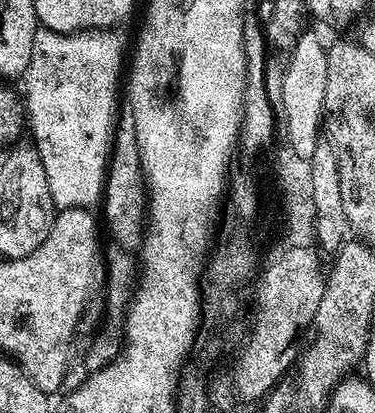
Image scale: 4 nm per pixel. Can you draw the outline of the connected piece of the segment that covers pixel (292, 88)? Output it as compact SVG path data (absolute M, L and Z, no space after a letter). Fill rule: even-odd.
M304 32L296 42L296 47L289 51L291 59L287 62L287 71L283 74L283 106L281 102L281 114L287 117L287 138L286 145L293 148L293 151L308 160L313 156L317 148L318 140L321 137L321 123L325 117L323 105L325 104L325 80L327 79L327 46L315 34Z

